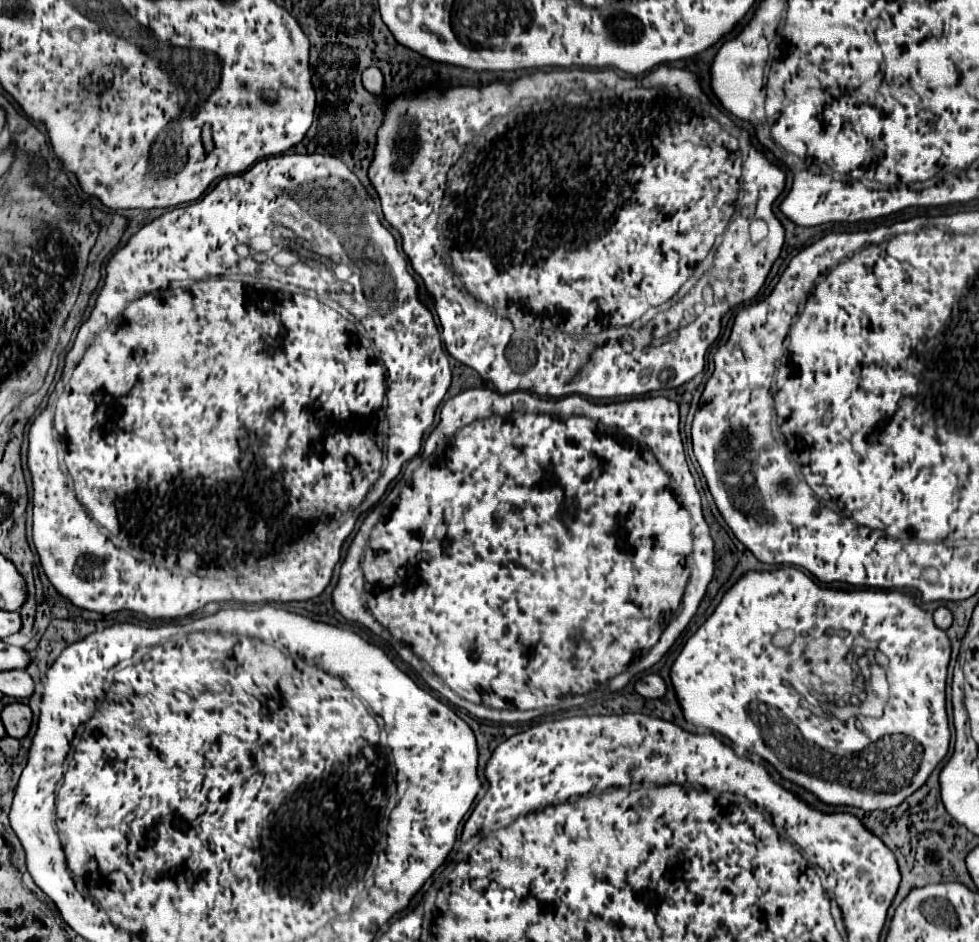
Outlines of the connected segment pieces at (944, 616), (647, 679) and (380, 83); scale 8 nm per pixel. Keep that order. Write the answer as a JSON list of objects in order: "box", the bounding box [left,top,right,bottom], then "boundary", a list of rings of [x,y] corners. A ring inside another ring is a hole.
[{"box":[934,607,952,631],"boundary":[[[938,607],[934,611],[934,623],[936,627],[940,627],[942,631],[946,631],[950,625],[952,625],[952,613],[946,609],[946,607]]]},{"box":[636,675,666,699],"boundary":[[[644,675],[636,681],[636,691],[642,695],[642,697],[650,697],[650,699],[658,699],[658,697],[664,697],[666,693],[666,683],[660,675]]]},{"box":[362,67,386,95],"boundary":[[[376,67],[366,69],[366,73],[362,73],[362,79],[364,79],[364,87],[368,93],[372,93],[372,95],[384,95],[386,93],[384,77],[382,77],[380,69],[376,69]]]}]

